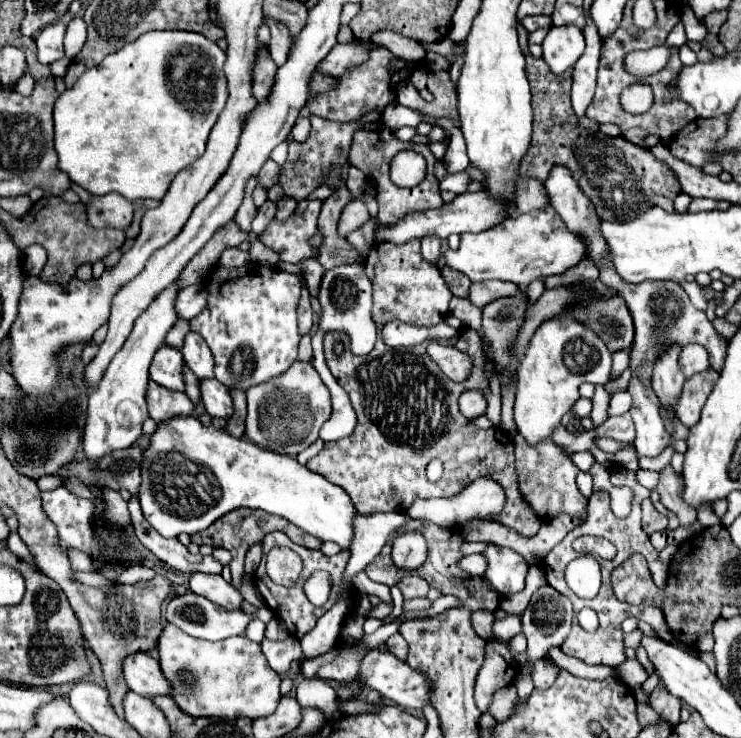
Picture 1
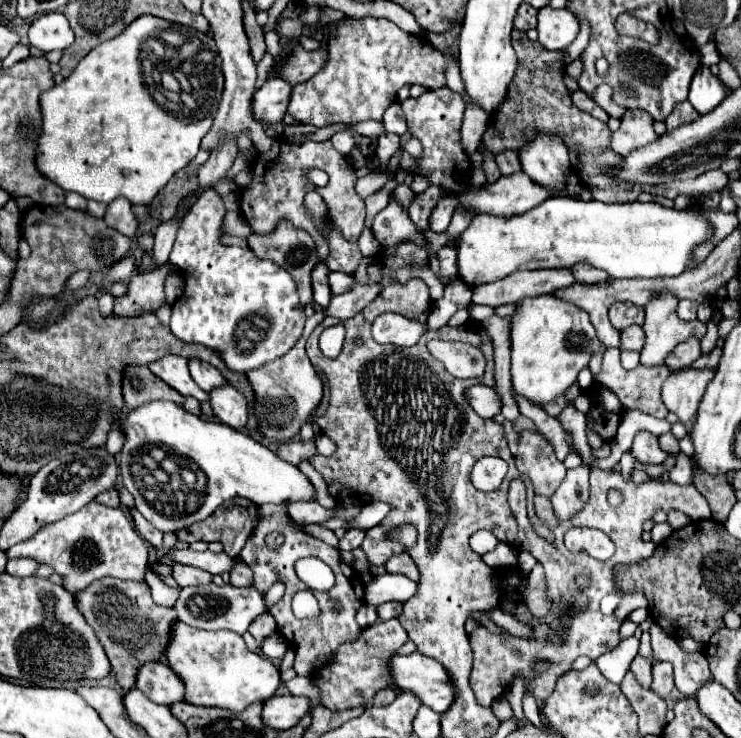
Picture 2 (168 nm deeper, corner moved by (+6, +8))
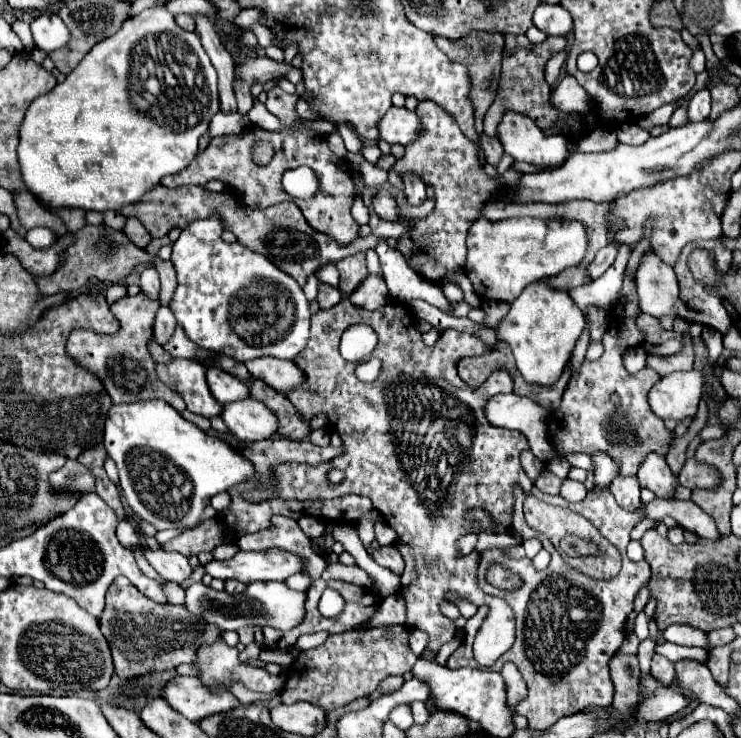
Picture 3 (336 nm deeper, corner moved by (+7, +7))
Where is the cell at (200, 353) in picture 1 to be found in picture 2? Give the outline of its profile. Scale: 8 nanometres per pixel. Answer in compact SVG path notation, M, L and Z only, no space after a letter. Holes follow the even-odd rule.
M197 358L189 360L189 370L191 370L191 378L205 392L211 392L213 388L221 388L227 384L227 380L221 376L221 372L203 360L197 360Z

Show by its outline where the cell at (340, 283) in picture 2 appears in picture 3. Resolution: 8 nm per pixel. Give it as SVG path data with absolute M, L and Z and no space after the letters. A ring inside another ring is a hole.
M326 265L326 267L318 269L318 271L316 271L316 277L318 277L318 281L322 281L322 283L328 283L328 285L332 285L332 287L338 287L338 271L336 271L334 265Z

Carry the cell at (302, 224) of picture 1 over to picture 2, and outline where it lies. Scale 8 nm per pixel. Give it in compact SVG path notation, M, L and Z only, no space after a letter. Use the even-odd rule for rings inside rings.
M279 140L279 144L275 144L275 148L271 148L271 152L261 152L253 164L251 164L251 172L253 172L253 180L247 188L241 190L239 194L239 206L241 212L247 220L247 224L251 224L253 232L259 234L267 234L273 230L273 224L281 218L293 222L299 228L305 228L315 244L317 244L317 252L319 258L327 258L327 240L321 235L321 228L313 222L311 214L307 214L307 210L303 208L303 198L307 192L315 190L325 206L327 206L327 220L339 228L339 232L343 234L343 238L347 238L349 242L357 242L361 232L363 232L363 220L365 220L365 204L363 198L357 196L355 192L355 170L349 164L349 160L345 156L341 156L333 144L329 140L325 142L313 142L313 140L305 140L301 144L295 142L287 142L287 140ZM311 168L319 168L326 172L329 181L325 188L315 188L313 184L309 184L307 180L303 180L301 174L305 174Z

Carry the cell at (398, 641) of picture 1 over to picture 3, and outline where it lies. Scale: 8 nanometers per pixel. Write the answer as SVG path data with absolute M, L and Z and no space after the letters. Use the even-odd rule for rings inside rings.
M404 625L330 635L320 647L302 651L300 657L288 667L282 703L290 705L294 701L308 701L324 711L332 711L358 697L368 697L376 691L382 679L408 673L416 659L418 657L408 647L408 629Z

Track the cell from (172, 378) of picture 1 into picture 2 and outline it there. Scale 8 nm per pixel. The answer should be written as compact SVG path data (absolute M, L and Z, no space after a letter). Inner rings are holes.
M169 354L157 362L149 364L149 370L175 388L181 396L193 396L199 402L209 402L209 394L203 392L189 376L189 360Z

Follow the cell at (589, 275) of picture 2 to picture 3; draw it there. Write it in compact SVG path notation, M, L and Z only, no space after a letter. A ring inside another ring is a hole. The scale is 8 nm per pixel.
M610 245L604 247L604 249L600 249L600 251L596 253L594 261L588 265L590 277L592 277L592 279L598 279L598 277L614 263L614 259L616 259L616 249L610 249Z

